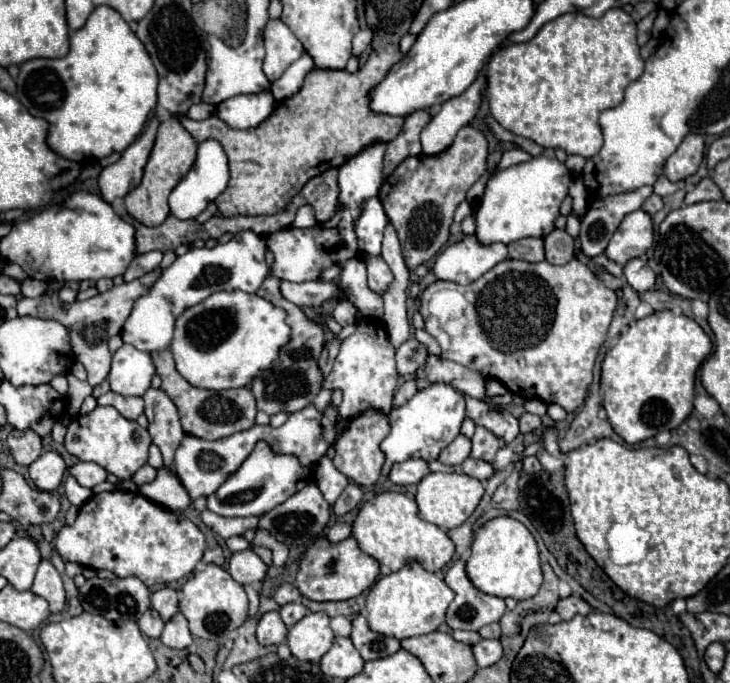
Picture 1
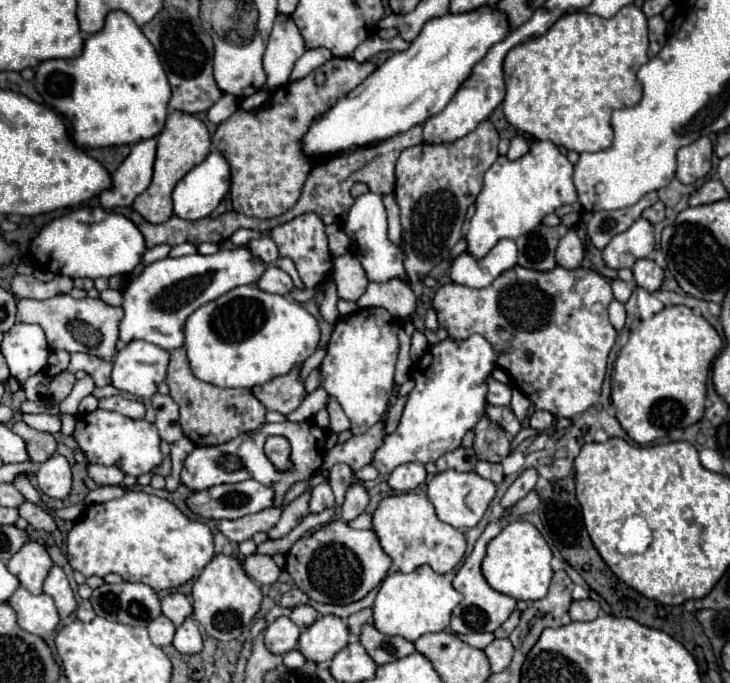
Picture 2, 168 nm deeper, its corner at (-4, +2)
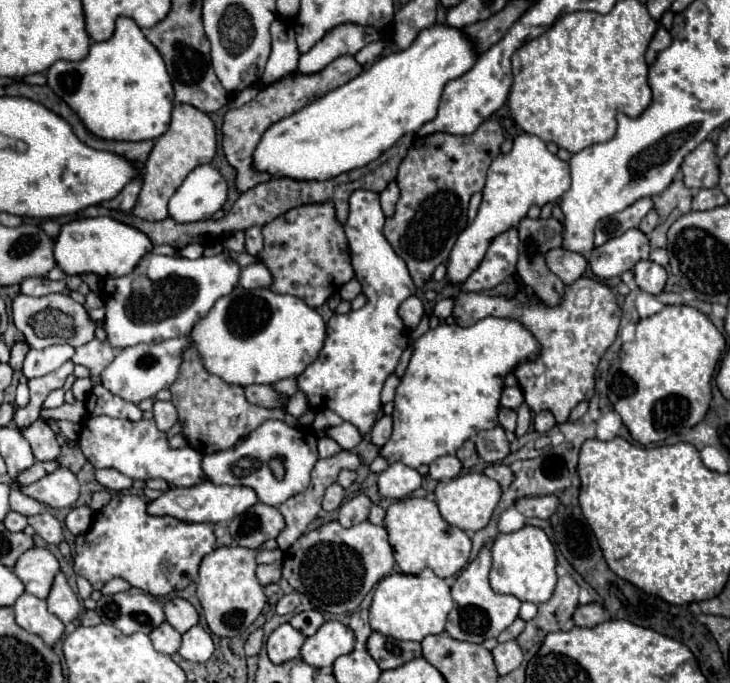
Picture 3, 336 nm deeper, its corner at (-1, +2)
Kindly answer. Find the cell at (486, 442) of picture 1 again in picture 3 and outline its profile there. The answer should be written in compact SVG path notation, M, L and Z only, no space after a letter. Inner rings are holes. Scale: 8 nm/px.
M496 425L494 429L480 431L476 435L474 443L476 443L478 455L486 463L498 463L498 461L502 461L510 453L510 443L508 443L506 433L504 433L504 429L500 425Z

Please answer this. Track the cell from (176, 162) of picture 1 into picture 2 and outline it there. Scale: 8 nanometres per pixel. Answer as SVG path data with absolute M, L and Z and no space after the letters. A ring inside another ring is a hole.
M171 111L165 129L157 135L157 157L153 167L153 181L135 199L133 209L149 223L165 223L173 215L173 201L171 201L173 187L185 173L189 173L195 165L199 165L209 155L209 151L211 151L211 135L207 125L199 121L195 115L183 111Z

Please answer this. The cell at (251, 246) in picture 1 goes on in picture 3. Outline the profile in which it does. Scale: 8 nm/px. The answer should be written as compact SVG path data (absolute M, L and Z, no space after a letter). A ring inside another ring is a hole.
M228 251L194 261L148 253L130 275L104 279L104 331L108 333L108 341L116 349L124 349L138 343L162 343L188 335L192 325L212 309L216 299L228 295L238 285L238 279L240 265Z

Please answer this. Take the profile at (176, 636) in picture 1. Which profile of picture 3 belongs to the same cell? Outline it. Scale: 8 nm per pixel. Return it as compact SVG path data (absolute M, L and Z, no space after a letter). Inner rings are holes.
M194 625L190 631L182 635L182 645L178 653L188 661L196 661L196 663L208 661L214 653L214 643L210 633L204 631L200 625Z

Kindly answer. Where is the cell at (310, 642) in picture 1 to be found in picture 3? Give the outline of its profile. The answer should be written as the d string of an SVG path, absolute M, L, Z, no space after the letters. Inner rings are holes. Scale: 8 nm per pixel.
M326 621L314 635L306 637L300 655L312 667L330 667L338 657L354 649L354 633L340 621Z

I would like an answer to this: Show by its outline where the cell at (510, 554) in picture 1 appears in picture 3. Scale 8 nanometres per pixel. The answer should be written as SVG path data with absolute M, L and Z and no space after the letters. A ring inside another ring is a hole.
M522 527L514 533L500 533L492 543L490 587L502 595L514 595L520 601L544 603L556 587L556 553L548 535L540 527Z

